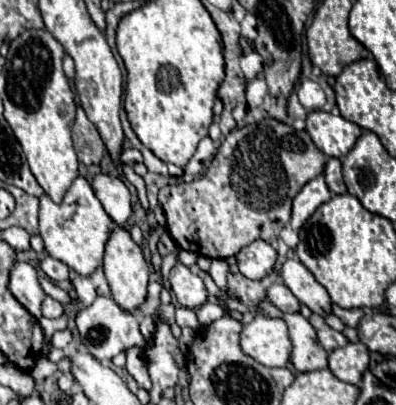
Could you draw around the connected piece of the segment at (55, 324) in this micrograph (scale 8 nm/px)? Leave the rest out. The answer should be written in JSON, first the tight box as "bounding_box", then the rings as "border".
{"bounding_box":[39,315,67,337],"border":[[[63,315],[61,319],[45,319],[45,317],[41,317],[39,323],[41,323],[43,331],[45,331],[45,337],[51,337],[55,331],[67,327],[67,315]]]}

